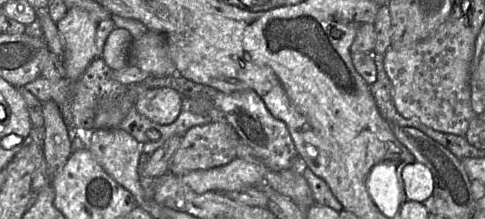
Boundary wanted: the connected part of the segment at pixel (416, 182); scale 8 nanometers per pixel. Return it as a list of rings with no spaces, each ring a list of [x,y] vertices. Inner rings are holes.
[[[418,161],[404,166],[402,181],[408,200],[424,203],[433,194],[434,181],[432,174],[424,164]]]

